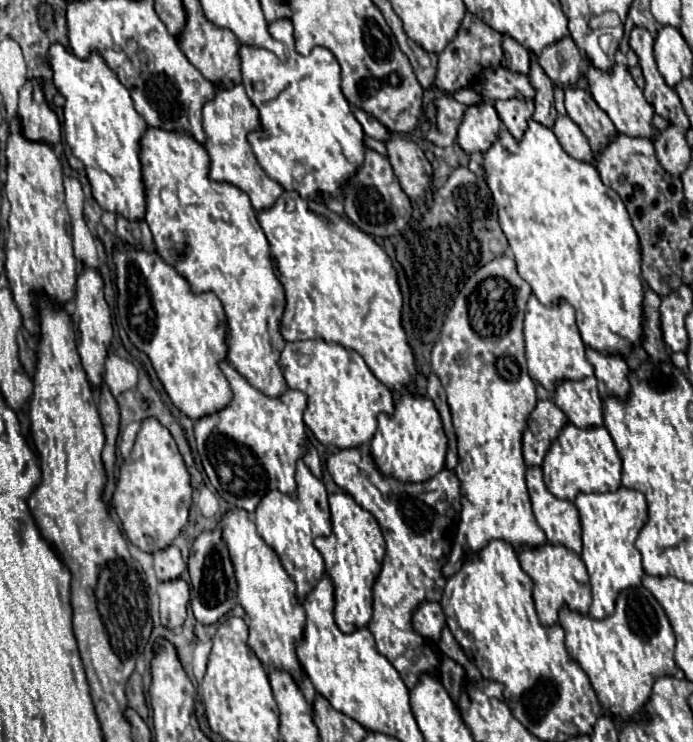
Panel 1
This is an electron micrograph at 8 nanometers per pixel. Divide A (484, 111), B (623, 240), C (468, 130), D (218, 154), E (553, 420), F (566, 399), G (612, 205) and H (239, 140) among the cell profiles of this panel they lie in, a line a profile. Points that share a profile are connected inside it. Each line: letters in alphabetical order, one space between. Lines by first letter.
A C
B G
D H
E
F

